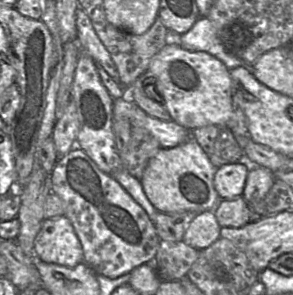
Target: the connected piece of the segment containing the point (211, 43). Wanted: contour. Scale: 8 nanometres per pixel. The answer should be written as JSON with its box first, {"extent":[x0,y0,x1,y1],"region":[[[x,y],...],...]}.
{"extent":[180,17,246,70],"region":[[[199,17],[192,28],[181,35],[180,46],[188,51],[209,53],[219,59],[229,70],[246,66],[244,61],[227,52],[217,35],[216,27],[207,17]]]}

